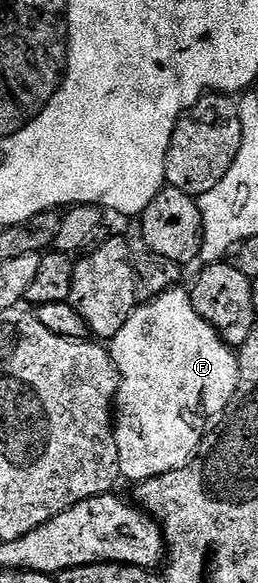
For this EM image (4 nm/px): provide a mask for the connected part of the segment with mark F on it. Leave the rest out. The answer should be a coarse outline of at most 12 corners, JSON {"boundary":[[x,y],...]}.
{"boundary":[[181,287],[111,352],[121,477],[183,467],[233,402],[237,353]]}

